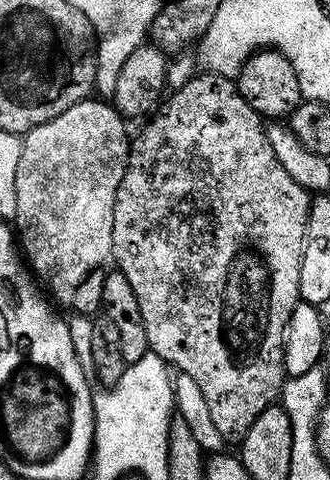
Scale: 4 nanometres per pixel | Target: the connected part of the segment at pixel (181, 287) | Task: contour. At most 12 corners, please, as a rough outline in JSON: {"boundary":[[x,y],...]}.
{"boundary":[[234,78],[132,138],[111,257],[226,442],[280,398],[311,194]]}

